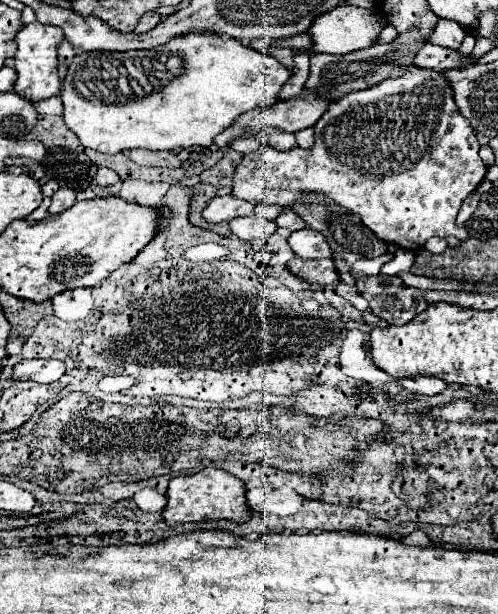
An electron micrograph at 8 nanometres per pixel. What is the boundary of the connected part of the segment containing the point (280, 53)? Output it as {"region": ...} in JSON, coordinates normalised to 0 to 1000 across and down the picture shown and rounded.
{"region":[[[544,75],[544,78],[536,81],[536,88],[548,91],[548,94],[556,94],[556,98],[560,98],[576,114],[584,114],[584,121],[588,121],[592,104],[588,104],[588,85],[584,85],[580,78],[556,78],[556,75]]]}

